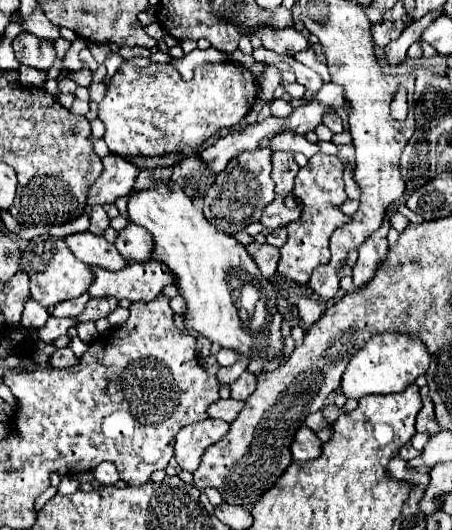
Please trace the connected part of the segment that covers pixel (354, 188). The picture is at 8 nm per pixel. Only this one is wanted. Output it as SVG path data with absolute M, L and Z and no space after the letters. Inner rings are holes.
M344 160L341 161L344 165L343 180L345 182L345 192L347 194L347 197L353 200L357 200L361 195L361 190L353 179L353 173L349 165Z

